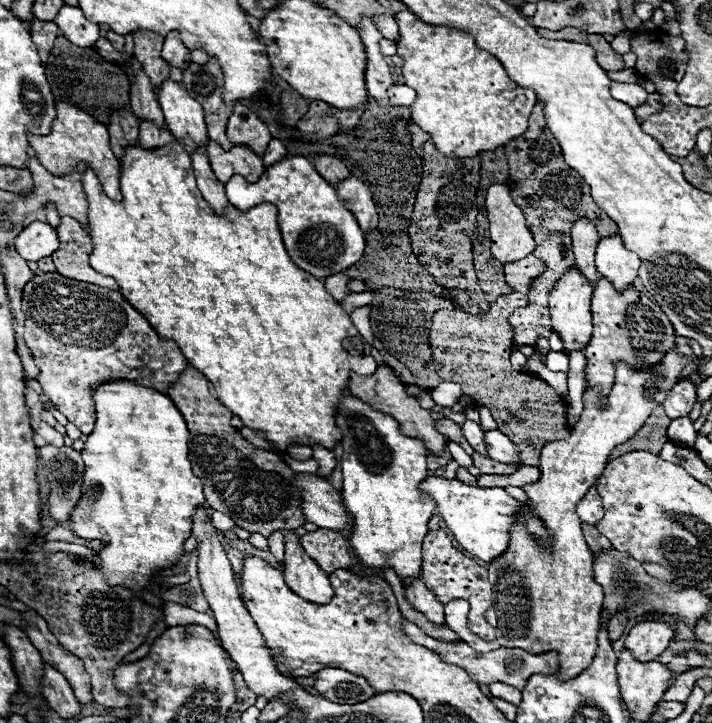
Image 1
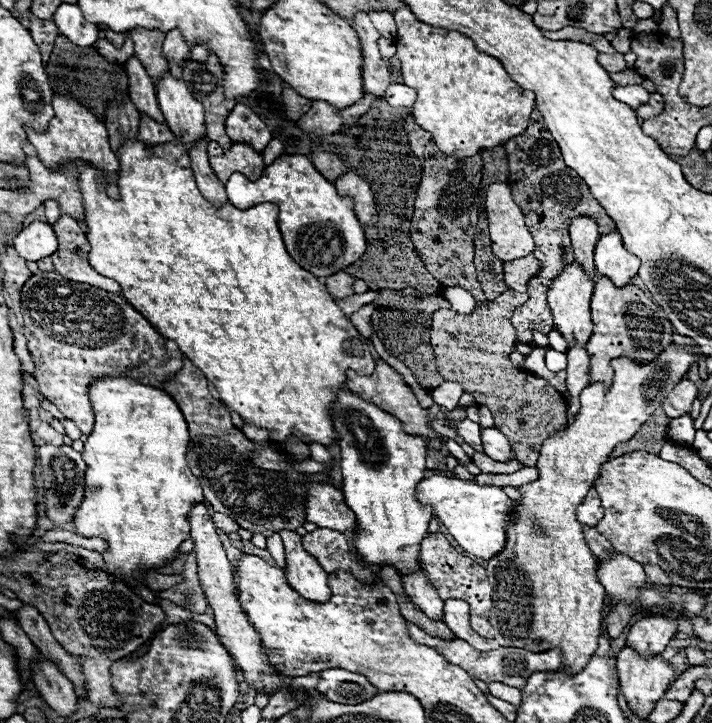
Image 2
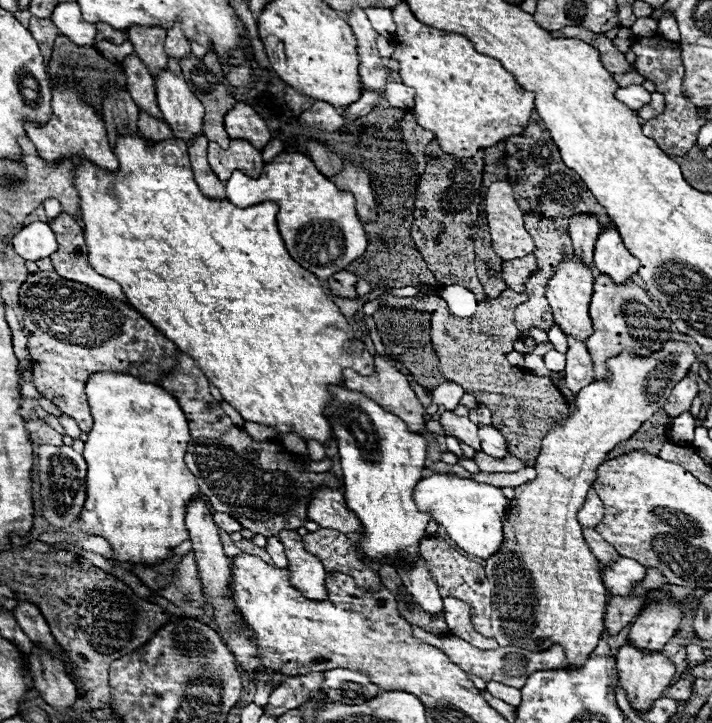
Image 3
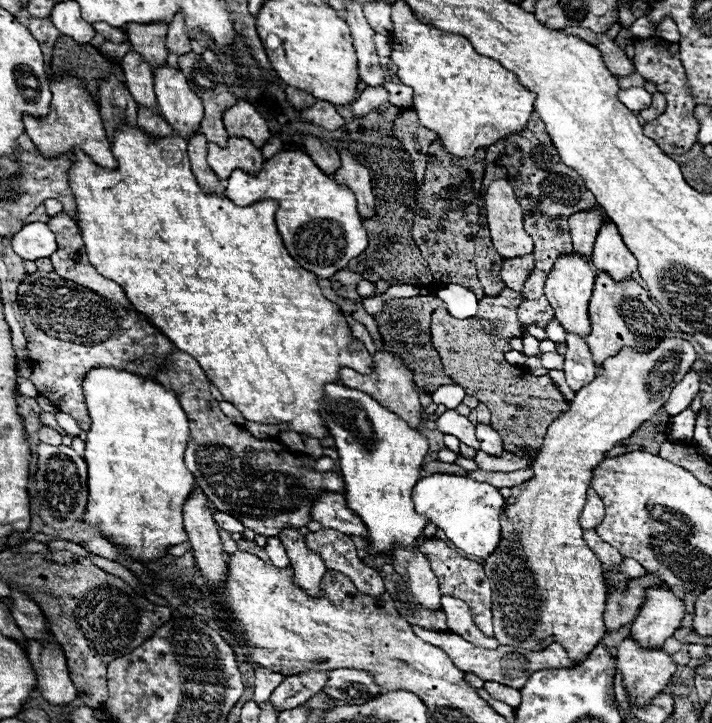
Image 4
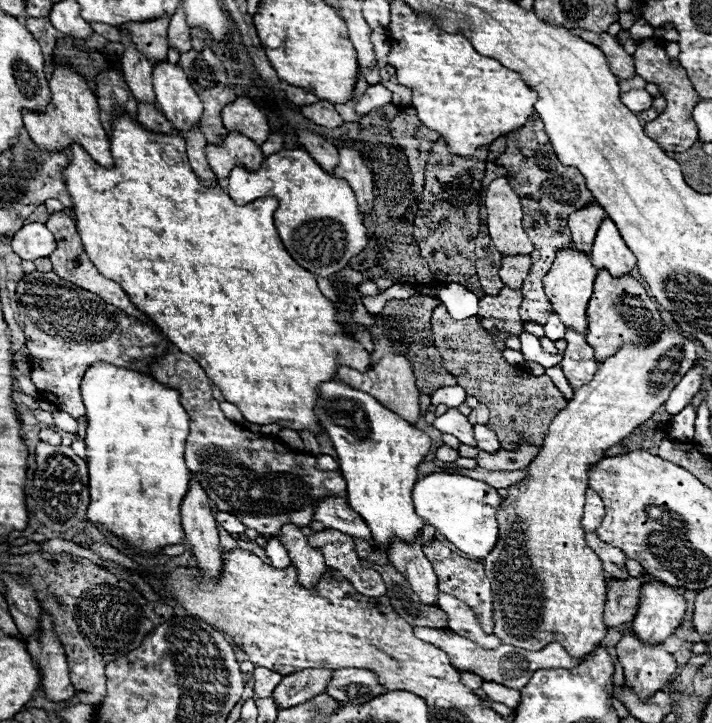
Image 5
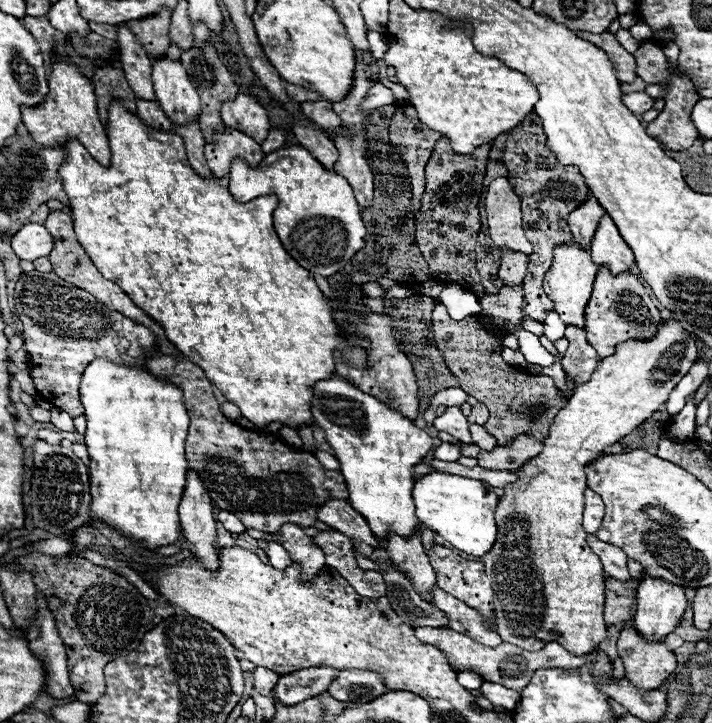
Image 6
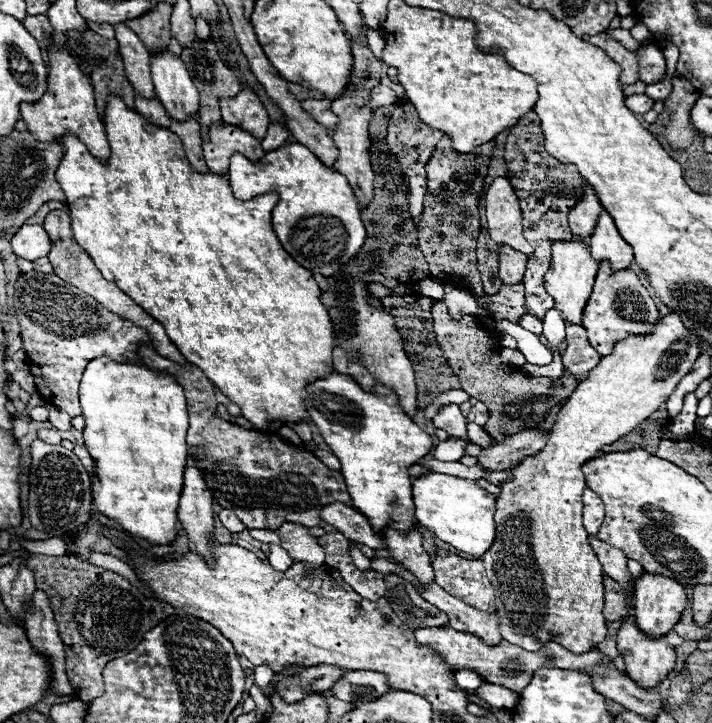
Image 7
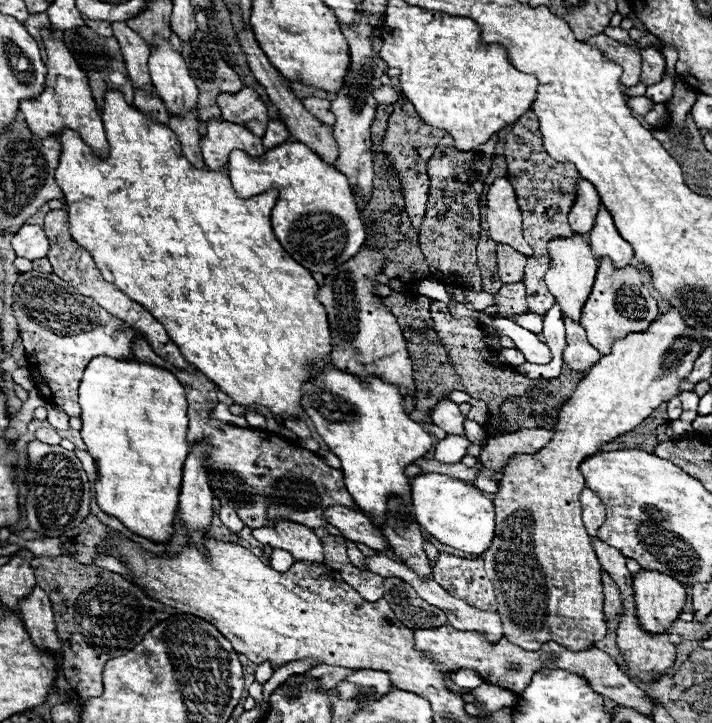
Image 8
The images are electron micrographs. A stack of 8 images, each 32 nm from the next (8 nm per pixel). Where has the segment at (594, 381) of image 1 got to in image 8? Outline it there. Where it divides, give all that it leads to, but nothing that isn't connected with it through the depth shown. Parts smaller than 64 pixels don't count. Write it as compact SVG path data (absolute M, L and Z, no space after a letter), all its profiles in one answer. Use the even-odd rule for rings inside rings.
M608 258L600 260L594 288L582 308L582 318L580 318L580 324L588 332L588 342L600 354L608 354L614 340L624 338L630 332L646 332L650 324L658 318L658 314L660 312L656 300L650 296L650 290L642 284L642 276L638 268L632 266L614 268L612 260Z

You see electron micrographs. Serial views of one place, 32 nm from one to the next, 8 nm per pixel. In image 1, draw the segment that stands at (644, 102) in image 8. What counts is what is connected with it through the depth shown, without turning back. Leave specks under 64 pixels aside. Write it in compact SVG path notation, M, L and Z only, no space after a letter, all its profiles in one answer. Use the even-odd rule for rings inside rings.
M614 82L610 84L610 92L616 100L628 104L628 106L636 106L636 104L644 104L648 98L648 92L640 86L640 84L626 84L626 82Z

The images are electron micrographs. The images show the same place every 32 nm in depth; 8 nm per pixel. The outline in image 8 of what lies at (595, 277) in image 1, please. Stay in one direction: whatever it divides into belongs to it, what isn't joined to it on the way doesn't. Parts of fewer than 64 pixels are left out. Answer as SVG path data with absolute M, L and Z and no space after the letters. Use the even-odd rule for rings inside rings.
M580 178L578 198L568 214L568 222L572 226L572 232L582 234L582 236L590 234L590 230L594 228L594 220L598 216L598 210L600 210L600 198L596 196L596 188L592 188L592 184L588 184L586 180Z

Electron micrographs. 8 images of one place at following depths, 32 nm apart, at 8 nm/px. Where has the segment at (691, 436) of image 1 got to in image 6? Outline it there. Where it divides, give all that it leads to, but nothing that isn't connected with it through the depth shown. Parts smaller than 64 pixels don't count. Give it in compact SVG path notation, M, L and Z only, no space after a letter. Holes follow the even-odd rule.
M690 398L686 402L686 406L682 408L682 412L672 416L670 426L668 426L670 438L674 438L674 440L694 438L694 420L696 420L696 406L694 406L694 398Z

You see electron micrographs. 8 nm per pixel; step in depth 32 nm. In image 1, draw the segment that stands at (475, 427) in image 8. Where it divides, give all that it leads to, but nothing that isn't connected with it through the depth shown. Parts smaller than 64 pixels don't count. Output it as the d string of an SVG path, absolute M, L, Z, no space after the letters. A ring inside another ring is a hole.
M500 430L486 432L486 448L488 448L488 456L492 460L500 460L502 464L518 464L520 466L520 456L518 456L516 444L512 444L510 438L504 436Z

